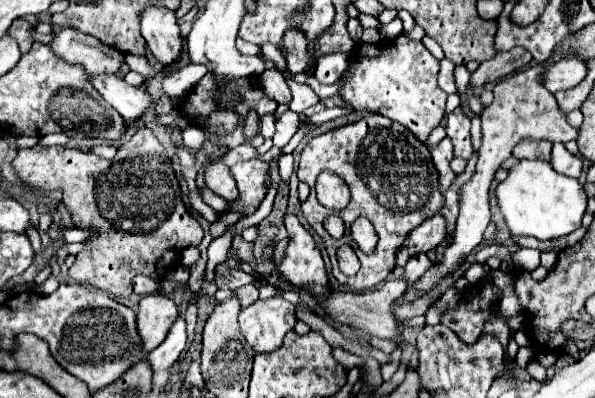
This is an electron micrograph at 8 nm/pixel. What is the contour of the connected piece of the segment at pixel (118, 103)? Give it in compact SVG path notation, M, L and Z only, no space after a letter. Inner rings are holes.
M95 75L89 77L93 87L97 87L99 95L121 113L123 119L137 119L143 117L151 107L153 101L145 89L131 87L121 79L121 75Z

